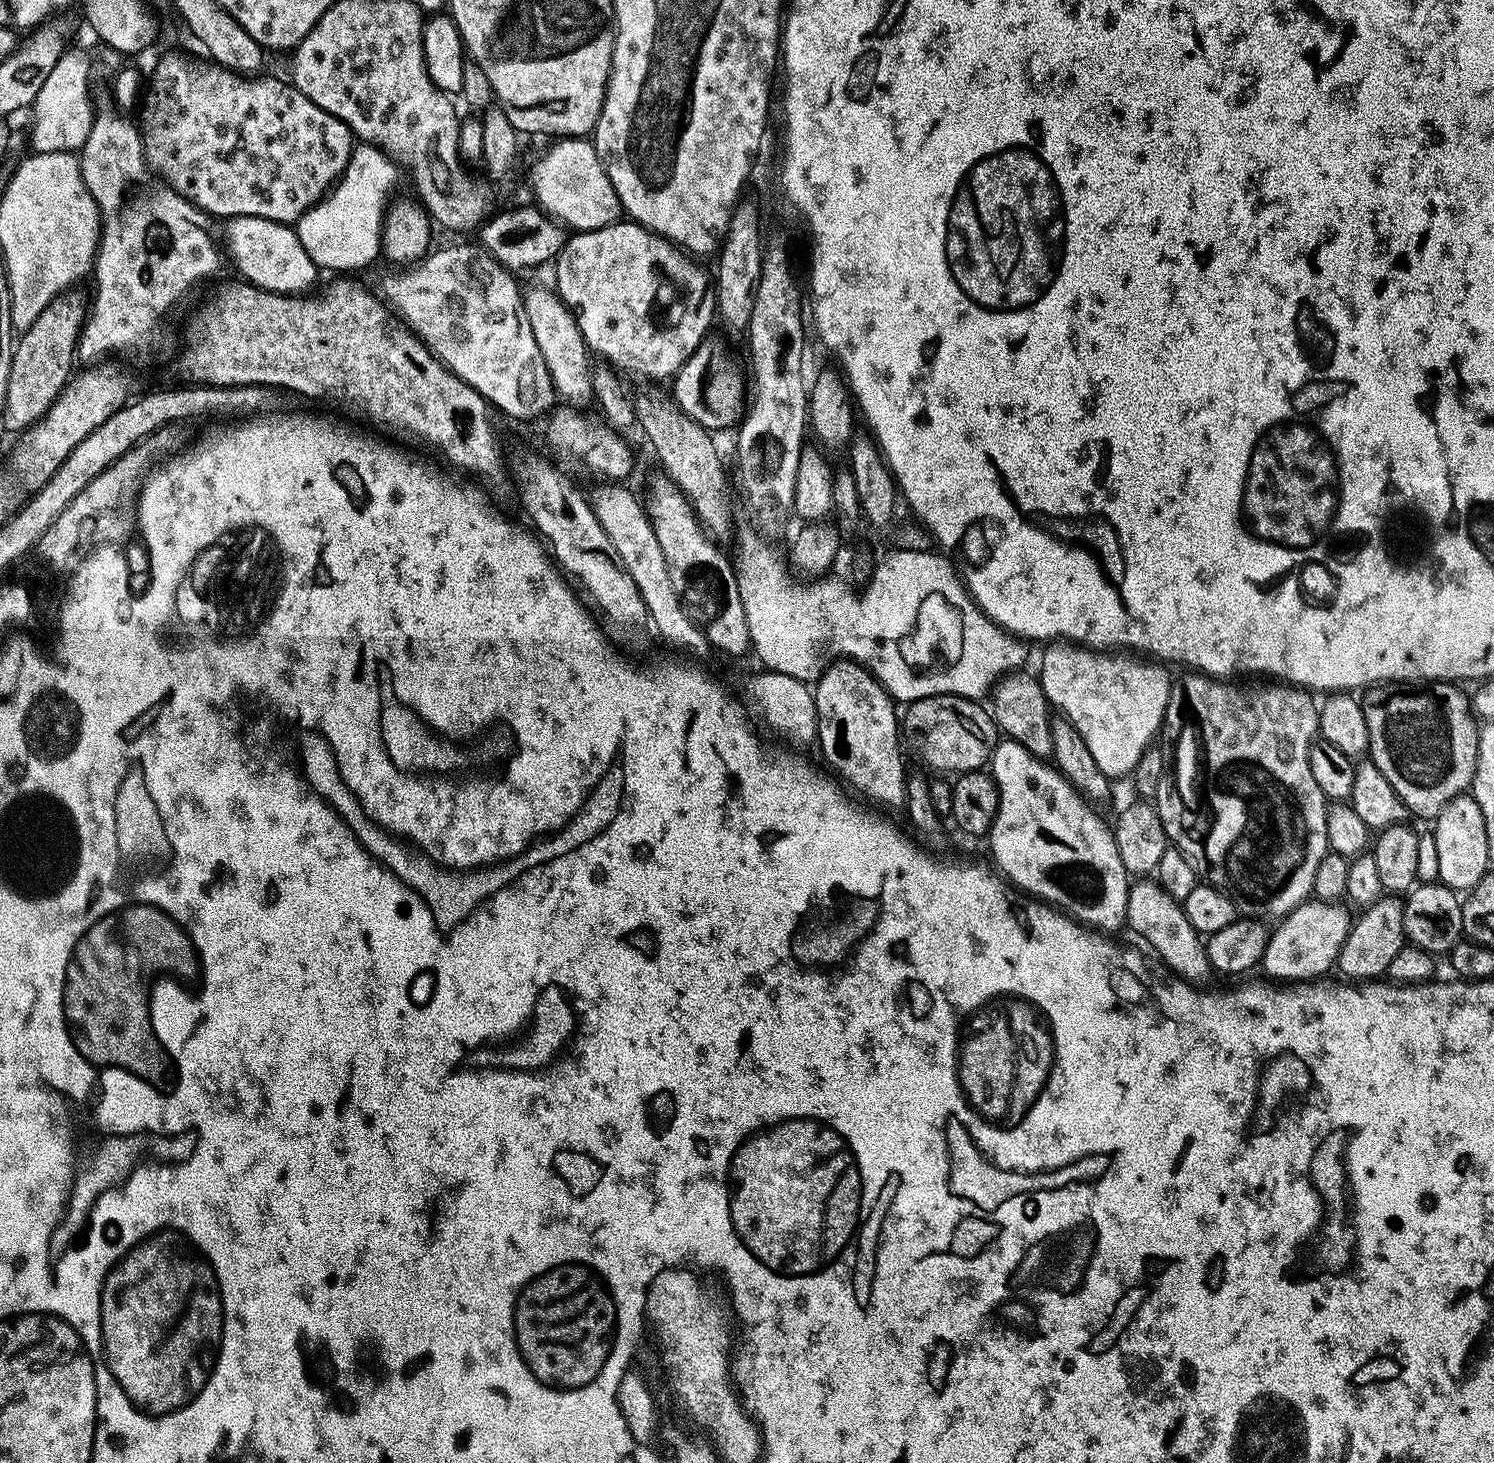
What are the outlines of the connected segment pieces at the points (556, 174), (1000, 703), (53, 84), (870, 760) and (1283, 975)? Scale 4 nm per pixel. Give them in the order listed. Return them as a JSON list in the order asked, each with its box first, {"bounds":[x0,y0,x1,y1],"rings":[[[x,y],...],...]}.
[{"bounds":[532,138,624,233],"rings":[[[566,138],[555,144],[532,170],[532,186],[541,211],[559,223],[568,224],[577,233],[596,232],[617,223],[624,214],[621,199],[595,145],[584,138]]]},{"bounds":[990,670,1054,761],"rings":[[[1026,670],[1005,675],[993,687],[990,704],[993,719],[1001,733],[1022,745],[1032,756],[1041,761],[1049,761],[1054,756],[1054,740],[1051,730],[1052,707],[1045,696],[1039,679]]]},{"bounds":[30,48,96,155],"rings":[[[74,48],[66,51],[32,108],[34,128],[30,133],[30,146],[35,155],[75,153],[84,148],[89,141],[96,115],[96,107],[94,108],[90,96],[91,80],[92,62],[89,56]]]},{"bounds":[814,658,909,809],"rings":[[[845,658],[825,669],[814,695],[819,720],[818,745],[828,759],[827,767],[833,773],[836,771],[835,775],[849,789],[861,792],[866,799],[903,809],[909,799],[909,777],[904,776],[904,752],[900,749],[902,720],[892,695],[865,667]]]},{"bounds":[1262,902,1354,986],"rings":[[[1309,902],[1283,919],[1281,924],[1284,925],[1271,933],[1262,961],[1262,972],[1272,979],[1269,981],[1284,986],[1300,986],[1327,977],[1324,975],[1337,967],[1340,952],[1354,927],[1353,917],[1348,917],[1347,910],[1339,907],[1342,906],[1336,902]]]}]

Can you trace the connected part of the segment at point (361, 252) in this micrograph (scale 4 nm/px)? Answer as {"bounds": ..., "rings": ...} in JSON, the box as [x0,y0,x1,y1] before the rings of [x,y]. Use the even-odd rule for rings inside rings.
{"bounds":[301,147,398,274],"rings":[[[360,147],[353,151],[350,166],[344,171],[339,184],[313,209],[314,236],[308,236],[308,234],[301,235],[302,244],[308,249],[312,248],[313,261],[320,270],[333,268],[336,274],[348,274],[351,273],[348,272],[351,268],[364,268],[367,264],[382,256],[384,222],[390,207],[390,201],[393,199],[393,197],[391,198],[392,191],[396,188],[396,168],[398,169],[398,164],[393,157],[379,147]]]}

